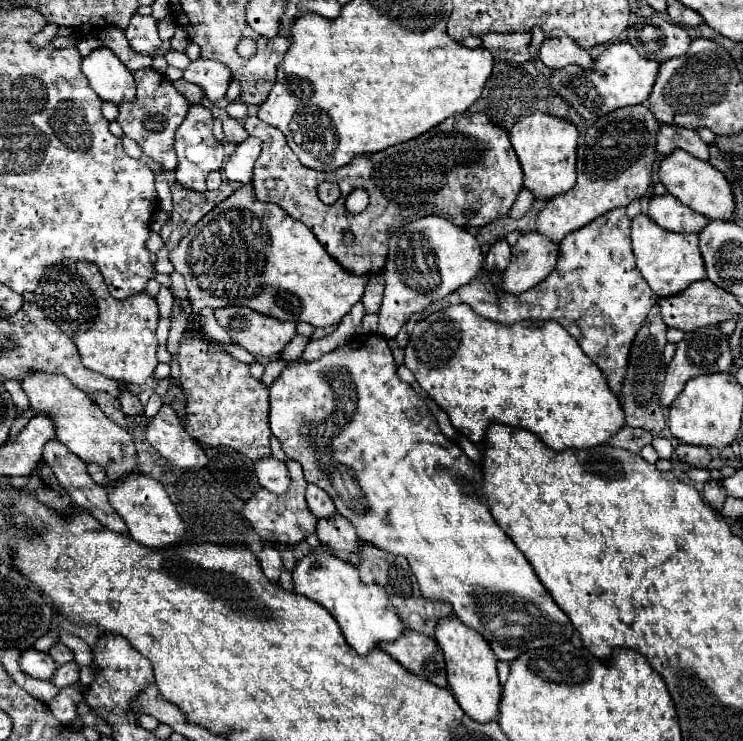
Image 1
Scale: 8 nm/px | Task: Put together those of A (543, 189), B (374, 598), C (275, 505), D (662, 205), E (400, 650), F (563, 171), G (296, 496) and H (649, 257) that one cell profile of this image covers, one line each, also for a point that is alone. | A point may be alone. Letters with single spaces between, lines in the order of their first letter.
A F
B
C G
D
E
H

